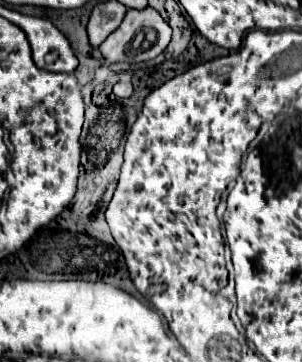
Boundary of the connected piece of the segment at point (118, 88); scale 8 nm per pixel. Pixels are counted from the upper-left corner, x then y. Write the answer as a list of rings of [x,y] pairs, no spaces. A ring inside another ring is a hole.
[[[118,81],[113,86],[112,92],[118,100],[128,98],[133,93],[133,85],[131,82]]]

